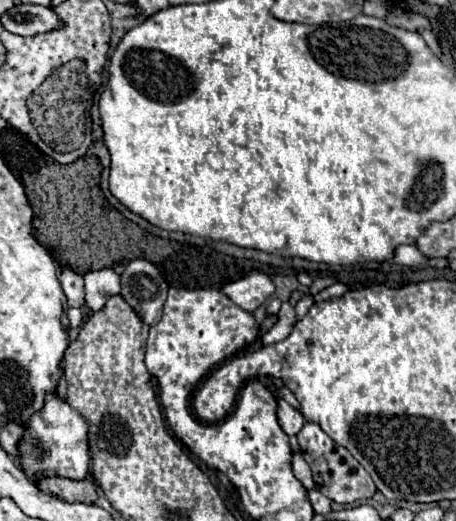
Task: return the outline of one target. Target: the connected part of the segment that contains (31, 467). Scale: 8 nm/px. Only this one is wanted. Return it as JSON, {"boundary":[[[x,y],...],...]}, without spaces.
{"boundary":[[[48,392],[44,408],[36,412],[36,416],[30,416],[24,426],[24,434],[18,442],[18,462],[32,484],[48,476],[64,476],[72,480],[86,478],[90,466],[88,422],[66,400],[62,400],[58,392]]]}

